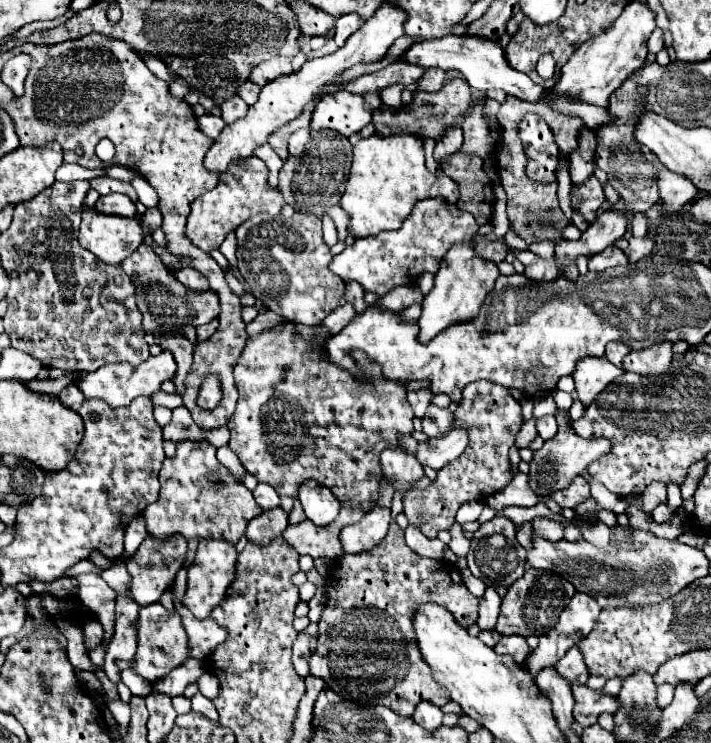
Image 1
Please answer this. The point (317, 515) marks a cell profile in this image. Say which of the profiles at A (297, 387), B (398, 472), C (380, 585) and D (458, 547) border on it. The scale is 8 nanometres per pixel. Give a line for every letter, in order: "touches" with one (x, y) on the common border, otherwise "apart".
A: touches (321, 484)
B: apart
C: apart
D: apart

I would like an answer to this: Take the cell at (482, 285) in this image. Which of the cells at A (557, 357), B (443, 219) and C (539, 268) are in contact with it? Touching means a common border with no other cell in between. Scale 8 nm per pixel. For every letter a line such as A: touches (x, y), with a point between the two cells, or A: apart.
A: touches (455, 323)
B: touches (446, 252)
C: apart

